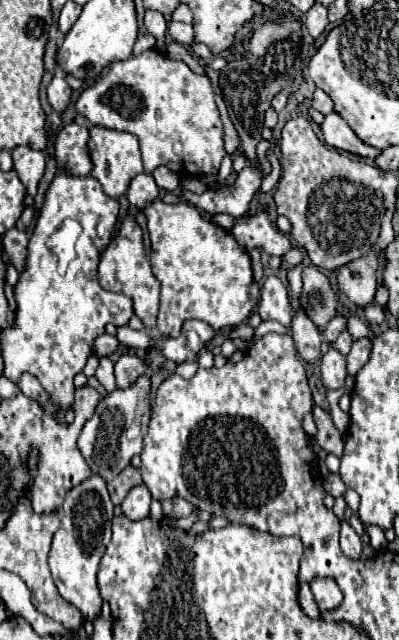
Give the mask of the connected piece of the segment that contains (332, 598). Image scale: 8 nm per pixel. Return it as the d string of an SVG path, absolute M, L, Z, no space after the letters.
M316 577L310 581L310 589L322 611L332 611L342 603L342 591L332 577Z

